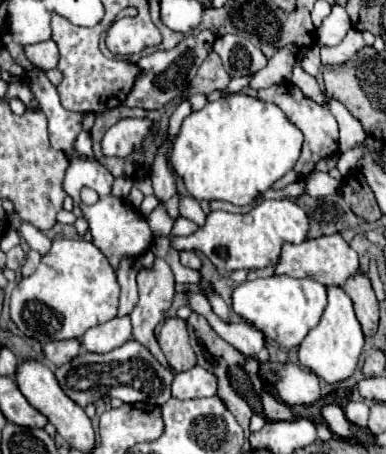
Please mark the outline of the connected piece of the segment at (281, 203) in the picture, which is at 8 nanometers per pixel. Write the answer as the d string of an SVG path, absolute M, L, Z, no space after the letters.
M263 200L247 214L233 214L213 210L207 214L207 222L187 238L171 238L177 250L201 250L219 270L251 270L265 268L277 262L283 242L303 242L307 238L309 218L291 200Z

